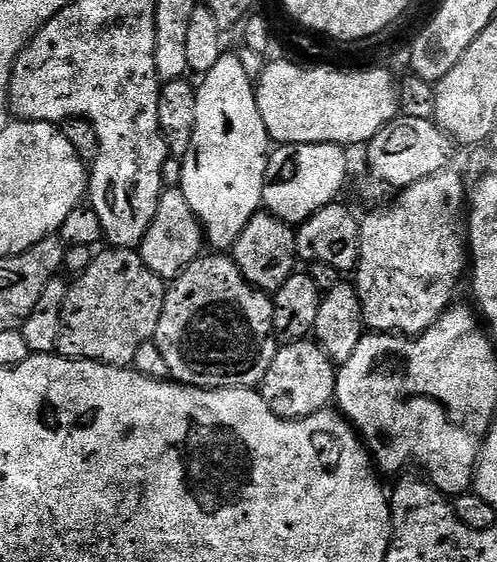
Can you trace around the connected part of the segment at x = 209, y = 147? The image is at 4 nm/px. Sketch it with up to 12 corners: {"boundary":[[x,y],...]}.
{"boundary":[[224,54],[196,88],[180,190],[230,250],[262,208],[272,141]]}

